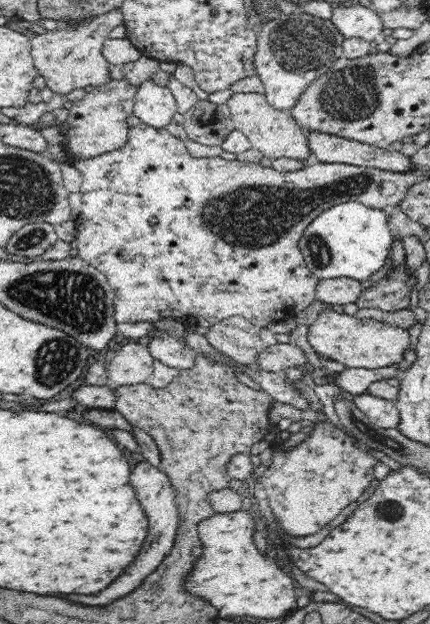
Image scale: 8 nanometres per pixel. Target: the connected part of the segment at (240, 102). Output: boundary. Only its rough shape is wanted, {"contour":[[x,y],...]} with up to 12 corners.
{"contour":[[234,93],[234,126],[270,159],[306,164],[308,137],[265,95]]}

